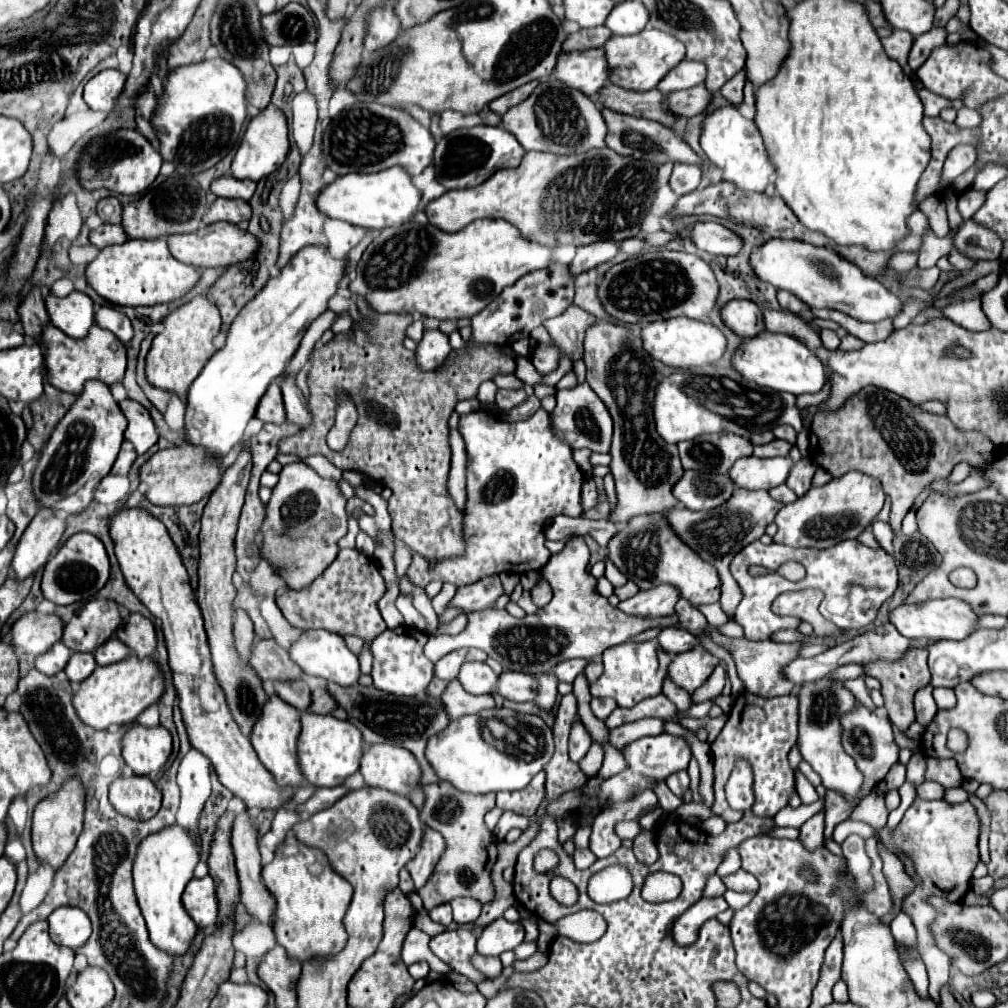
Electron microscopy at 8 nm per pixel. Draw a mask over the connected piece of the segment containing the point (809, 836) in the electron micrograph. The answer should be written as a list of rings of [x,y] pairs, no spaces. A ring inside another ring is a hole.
[[[823,810],[811,816],[805,826],[801,826],[801,836],[799,840],[805,844],[805,848],[813,850],[823,846]]]

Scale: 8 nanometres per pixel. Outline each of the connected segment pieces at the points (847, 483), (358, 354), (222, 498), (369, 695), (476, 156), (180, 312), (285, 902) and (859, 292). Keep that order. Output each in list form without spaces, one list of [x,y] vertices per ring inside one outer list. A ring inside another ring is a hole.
[[[849,472],[841,478],[833,478],[821,488],[811,488],[809,494],[797,498],[791,504],[785,504],[775,516],[779,526],[773,542],[791,546],[791,548],[831,548],[841,540],[857,538],[881,512],[885,494],[877,478],[869,478],[861,472]]]
[[[361,298],[357,300],[357,306],[361,314],[371,316],[373,324],[361,324],[353,328],[349,334],[337,334],[333,336],[327,344],[319,346],[315,354],[311,354],[309,364],[311,370],[307,374],[307,384],[309,384],[309,408],[313,412],[313,424],[305,430],[301,430],[293,438],[285,438],[279,444],[279,450],[283,454],[297,454],[301,458],[313,456],[313,454],[323,454],[331,464],[335,464],[341,470],[355,470],[371,480],[379,482],[381,486],[385,484],[391,488],[392,495],[388,499],[388,511],[393,518],[393,534],[403,540],[413,552],[419,552],[431,560],[431,566],[437,564],[441,558],[451,558],[459,556],[465,552],[465,542],[463,542],[463,514],[457,510],[455,502],[447,494],[447,474],[449,474],[449,426],[447,420],[459,400],[465,398],[475,398],[479,384],[485,380],[495,378],[497,374],[513,374],[515,372],[515,360],[503,352],[503,346],[497,344],[473,344],[467,350],[451,352],[447,358],[445,370],[429,370],[421,372],[417,370],[415,362],[415,352],[409,352],[403,346],[405,340],[405,330],[413,322],[411,316],[401,316],[401,314],[377,314],[373,312]],[[343,390],[349,394],[353,400],[359,420],[357,426],[351,430],[349,442],[341,452],[335,452],[327,446],[325,438],[327,432],[335,424],[335,410],[337,410],[337,392]]]
[[[241,450],[239,458],[233,466],[229,466],[223,472],[219,488],[211,494],[203,518],[201,518],[201,562],[199,562],[199,588],[197,588],[197,604],[203,612],[207,640],[213,656],[213,668],[215,676],[223,688],[223,692],[229,698],[229,708],[239,724],[243,734],[251,734],[253,724],[257,722],[263,704],[267,702],[267,694],[261,686],[261,680],[255,676],[253,668],[239,662],[239,656],[233,646],[233,598],[235,598],[235,586],[231,582],[231,576],[235,572],[235,550],[233,550],[233,538],[237,532],[237,520],[241,514],[245,490],[249,484],[249,470],[251,470],[251,454],[249,450]]]
[[[329,684],[327,688],[333,694],[333,698],[337,700],[337,704],[341,708],[345,708],[351,718],[361,720],[371,730],[375,730],[377,734],[381,734],[397,744],[405,742],[407,738],[425,738],[427,740],[433,734],[441,732],[451,722],[443,702],[439,698],[429,698],[427,694],[419,696],[419,698],[397,698],[393,694],[385,694],[385,692],[377,690],[375,686],[359,686],[359,684],[349,686],[349,688]]]
[[[493,126],[459,128],[437,142],[435,148],[437,180],[447,190],[473,188],[485,182],[491,174],[495,174],[501,168],[517,168],[521,164],[523,154],[525,150],[521,148],[521,144],[505,128],[493,128]]]
[[[197,296],[189,304],[183,304],[181,308],[171,312],[163,320],[163,332],[155,336],[153,346],[145,360],[147,362],[145,374],[149,384],[171,394],[177,394],[179,398],[187,398],[189,386],[201,374],[207,360],[217,352],[217,348],[213,346],[213,338],[219,334],[219,328],[221,328],[219,310],[207,296]]]
[[[287,836],[275,852],[273,862],[263,866],[261,876],[265,888],[273,894],[273,898],[277,898],[273,932],[277,944],[289,952],[289,958],[297,958],[303,964],[307,960],[331,958],[345,948],[347,932],[343,916],[351,902],[353,888],[345,878],[329,868],[321,850],[297,842],[295,836]]]
[[[771,238],[753,248],[749,264],[759,280],[775,286],[777,290],[789,290],[809,308],[833,308],[861,322],[895,318],[901,310],[901,300],[895,294],[885,290],[879,280],[865,276],[855,264],[847,262],[831,248],[821,248],[803,240]]]

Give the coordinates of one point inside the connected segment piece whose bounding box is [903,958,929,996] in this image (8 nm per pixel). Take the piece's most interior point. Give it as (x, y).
(916, 969)

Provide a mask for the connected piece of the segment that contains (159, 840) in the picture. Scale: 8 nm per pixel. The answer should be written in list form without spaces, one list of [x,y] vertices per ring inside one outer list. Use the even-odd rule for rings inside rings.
[[[167,826],[157,834],[149,834],[141,840],[137,856],[133,862],[133,884],[139,900],[139,908],[145,916],[151,942],[165,952],[181,956],[189,950],[191,940],[195,938],[197,926],[181,904],[181,894],[187,882],[193,878],[193,870],[199,862],[199,850],[191,834],[179,826]]]

